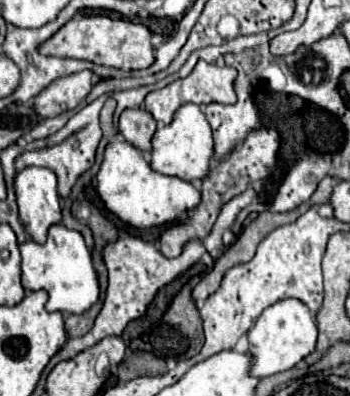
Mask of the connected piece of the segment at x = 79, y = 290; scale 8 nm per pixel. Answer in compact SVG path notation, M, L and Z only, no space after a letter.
M63 224L49 228L47 242L35 244L33 240L19 244L21 252L21 270L23 270L23 288L27 290L45 290L49 294L47 310L49 312L67 312L83 314L99 298L97 272L91 262L89 248L85 246L83 236L77 230L69 230Z

